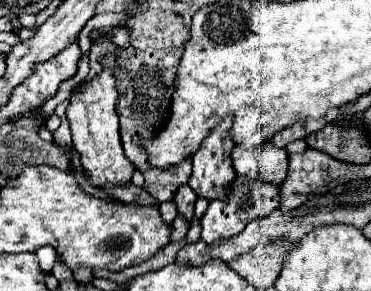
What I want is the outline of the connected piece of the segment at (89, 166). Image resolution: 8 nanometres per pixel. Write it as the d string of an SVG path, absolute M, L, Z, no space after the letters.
M116 57L102 59L104 71L90 83L82 83L80 91L72 95L72 103L66 109L66 117L70 123L72 143L80 155L80 163L84 173L90 177L94 187L106 185L128 185L134 173L134 165L126 159L120 143L118 131L118 115L116 115L116 83L114 83L114 65Z

